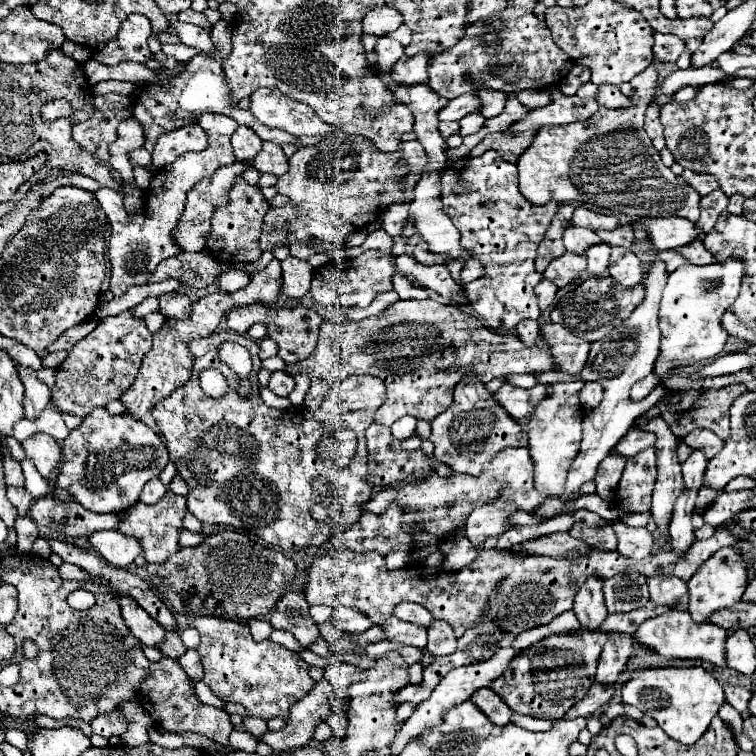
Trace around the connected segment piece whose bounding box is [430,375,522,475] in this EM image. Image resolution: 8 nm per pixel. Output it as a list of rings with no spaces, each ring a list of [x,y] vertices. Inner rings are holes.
[[[466,377],[464,383],[456,385],[452,405],[440,413],[432,421],[432,435],[430,441],[434,443],[434,455],[444,465],[458,473],[466,475],[480,475],[482,467],[502,449],[506,447],[520,447],[522,429],[520,425],[494,403],[492,393],[480,383],[476,377]]]

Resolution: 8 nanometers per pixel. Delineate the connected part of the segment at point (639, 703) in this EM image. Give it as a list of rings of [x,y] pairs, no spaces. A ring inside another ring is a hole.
[[[702,667],[646,669],[634,673],[634,677],[622,685],[622,703],[634,705],[656,719],[672,739],[684,745],[694,745],[720,711],[724,703],[724,689],[716,677]]]

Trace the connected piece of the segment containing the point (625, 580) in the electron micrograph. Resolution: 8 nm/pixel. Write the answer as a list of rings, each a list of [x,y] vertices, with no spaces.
[[[626,571],[604,581],[604,599],[608,613],[634,611],[650,601],[646,577],[636,571]]]

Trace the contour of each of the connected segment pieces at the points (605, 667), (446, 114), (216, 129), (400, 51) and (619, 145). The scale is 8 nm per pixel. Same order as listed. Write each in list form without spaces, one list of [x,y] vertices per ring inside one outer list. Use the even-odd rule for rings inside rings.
[[[608,633],[608,643],[616,643],[618,647],[604,647],[600,661],[598,661],[598,673],[596,673],[596,681],[606,681],[606,683],[614,683],[616,677],[620,673],[626,671],[626,663],[628,659],[634,655],[632,649],[632,637],[630,635],[614,635]]]
[[[464,93],[456,99],[452,99],[442,111],[440,111],[440,121],[460,121],[462,117],[470,113],[478,113],[482,107],[482,101],[476,93]]]
[[[204,113],[198,119],[198,123],[208,135],[208,147],[200,153],[184,153],[174,163],[158,169],[150,181],[150,187],[144,191],[144,205],[136,215],[130,215],[124,209],[122,195],[118,191],[114,189],[96,191],[96,199],[106,211],[110,223],[108,257],[110,257],[110,291],[114,293],[114,297],[124,295],[126,289],[132,287],[134,283],[146,283],[150,279],[150,273],[162,259],[180,253],[180,247],[172,239],[172,233],[184,213],[186,193],[194,187],[194,183],[198,183],[204,177],[210,177],[218,167],[236,161],[230,137],[238,129],[238,123],[232,117],[216,113]]]
[[[380,37],[376,43],[376,55],[380,61],[380,69],[390,71],[394,67],[394,63],[404,55],[404,45],[394,41],[394,39]]]
[[[650,65],[646,71],[634,77],[630,85],[632,85],[634,95],[630,97],[628,107],[620,107],[620,109],[600,107],[592,115],[592,119],[584,123],[546,125],[546,127],[540,127],[538,133],[536,129],[524,131],[524,133],[512,133],[512,131],[490,133],[484,137],[484,141],[480,141],[470,151],[470,157],[480,157],[486,151],[496,151],[508,163],[518,161],[516,165],[520,171],[520,193],[534,205],[544,205],[548,201],[598,203],[598,207],[604,207],[604,209],[612,207],[610,215],[620,217],[620,215],[626,215],[626,211],[616,209],[616,199],[618,203],[624,203],[620,199],[630,197],[634,199],[636,207],[646,207],[646,209],[636,209],[634,219],[684,217],[690,221],[698,221],[700,217],[698,191],[692,189],[682,177],[674,175],[660,161],[658,151],[654,149],[650,137],[644,131],[644,113],[648,105],[654,101],[656,89],[658,89],[658,69]],[[646,179],[662,179],[662,193],[658,193],[658,199],[656,197],[646,199],[642,197],[642,193],[626,193],[626,191],[638,191],[640,185],[636,183],[646,181]]]

